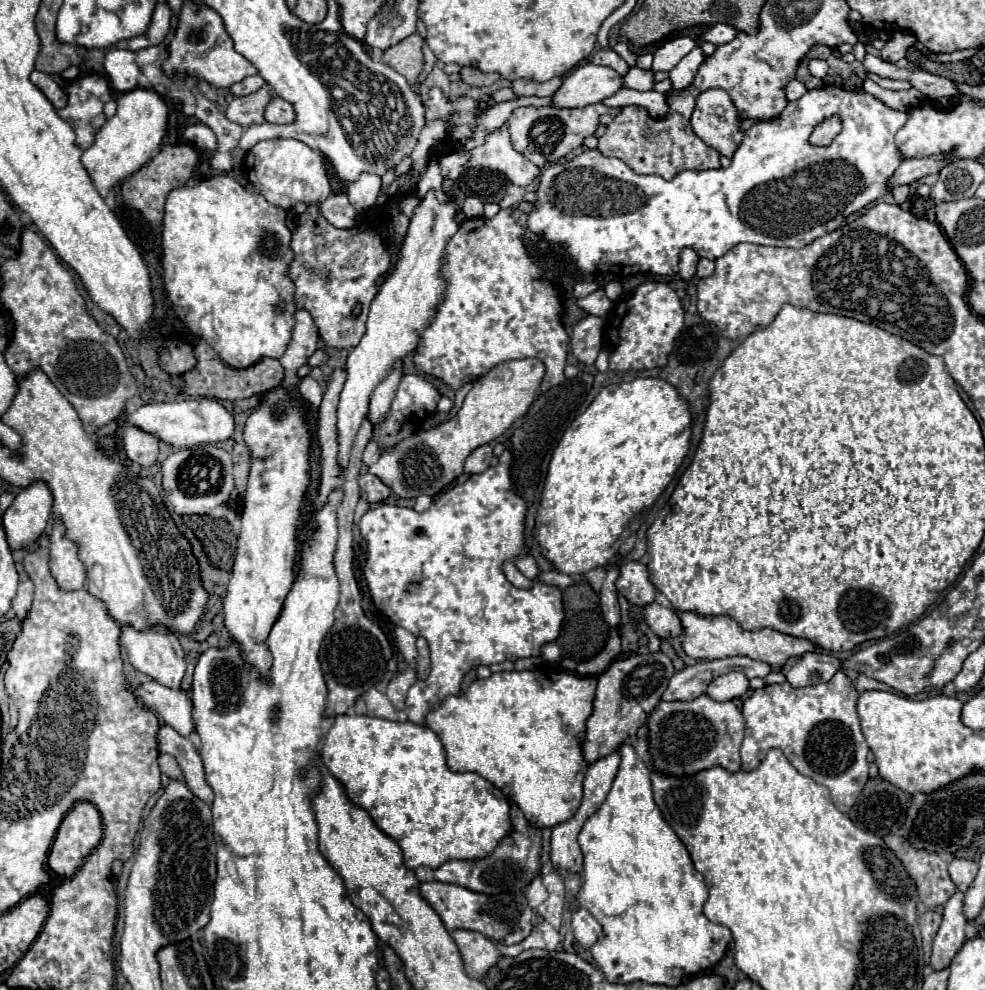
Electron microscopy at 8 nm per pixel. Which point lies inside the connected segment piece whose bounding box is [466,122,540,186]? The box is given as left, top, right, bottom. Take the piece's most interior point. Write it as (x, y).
(496, 153)

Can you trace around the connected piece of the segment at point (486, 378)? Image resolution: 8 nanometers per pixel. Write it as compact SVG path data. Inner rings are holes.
M522 358L496 364L488 374L480 376L474 382L474 388L468 392L460 412L453 419L432 430L418 430L408 440L402 440L396 448L384 452L380 460L368 470L382 478L396 496L418 498L418 494L440 494L462 474L464 460L474 448L496 440L528 412L538 394L544 374L546 368L538 358Z

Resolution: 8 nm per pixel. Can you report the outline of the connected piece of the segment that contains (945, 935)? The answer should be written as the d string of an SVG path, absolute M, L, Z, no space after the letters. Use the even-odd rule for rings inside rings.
M956 892L952 900L948 900L948 904L944 906L942 924L934 938L932 956L930 956L930 968L934 972L948 968L956 952L966 942L966 936L964 936L966 918L962 914L962 898L964 898L964 892Z

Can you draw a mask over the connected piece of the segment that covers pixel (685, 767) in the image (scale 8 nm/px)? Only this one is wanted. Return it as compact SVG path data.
M706 694L690 702L660 702L646 726L654 770L674 776L696 774L712 766L722 766L730 772L740 770L738 752L744 738L744 718L734 702L716 702Z

